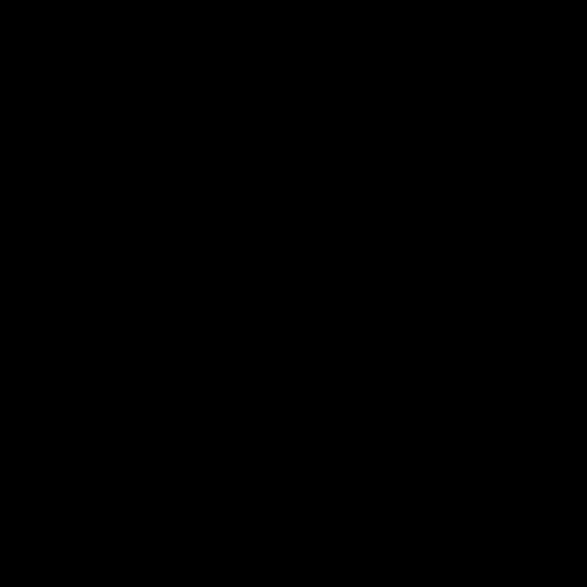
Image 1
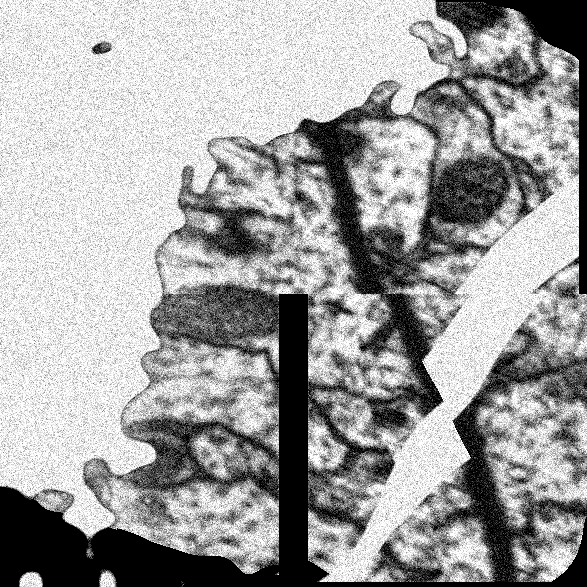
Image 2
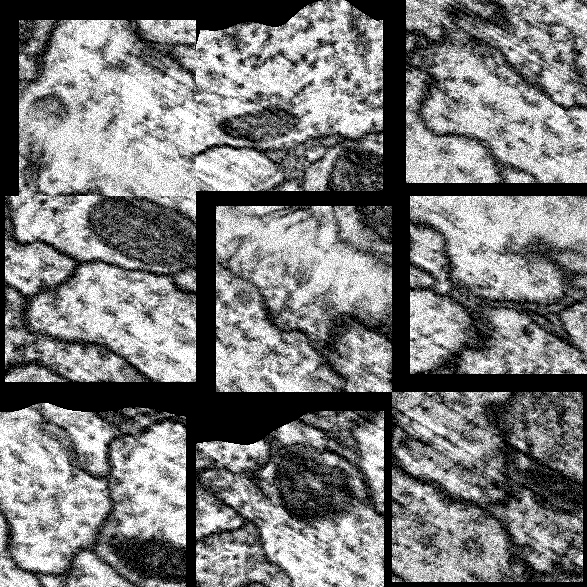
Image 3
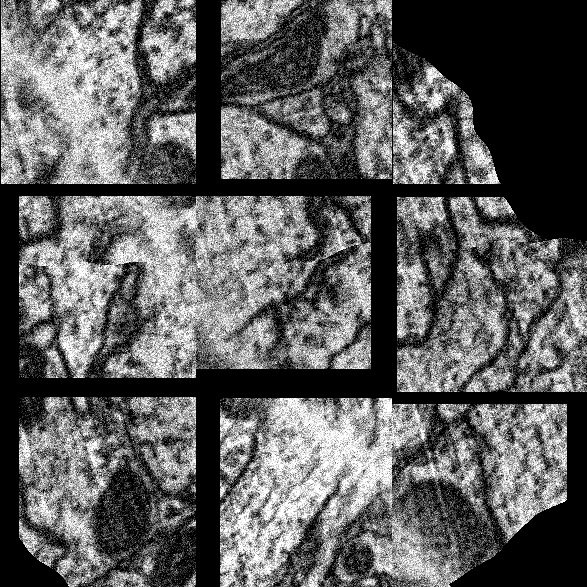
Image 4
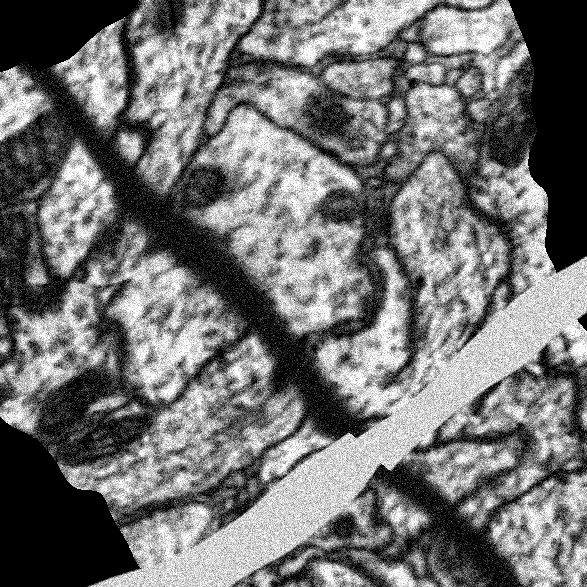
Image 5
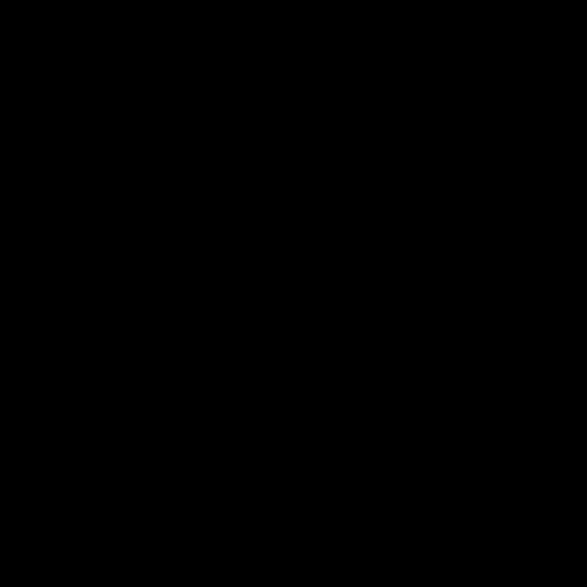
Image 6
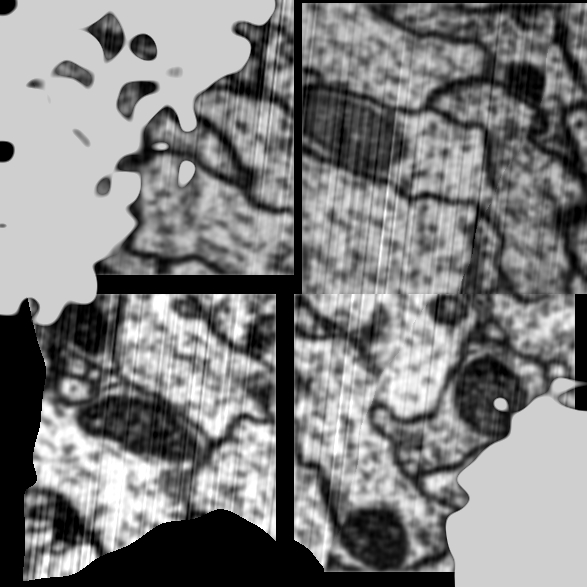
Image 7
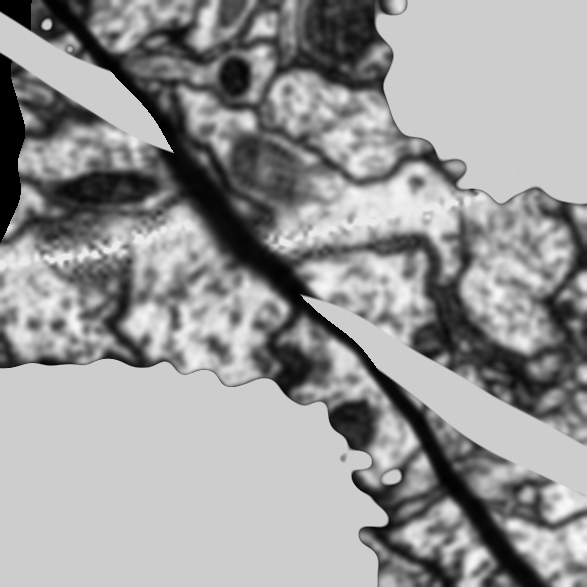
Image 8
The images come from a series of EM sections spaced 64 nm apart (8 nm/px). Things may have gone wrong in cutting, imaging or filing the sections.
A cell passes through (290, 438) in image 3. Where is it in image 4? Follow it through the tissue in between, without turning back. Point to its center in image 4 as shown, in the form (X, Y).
(44, 0)

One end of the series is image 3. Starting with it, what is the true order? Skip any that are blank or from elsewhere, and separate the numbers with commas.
3, 7, 2, 5, 8, 4

